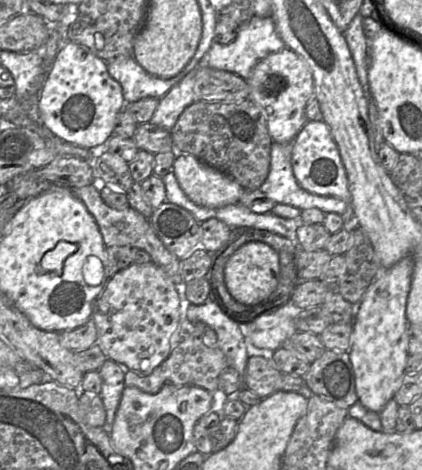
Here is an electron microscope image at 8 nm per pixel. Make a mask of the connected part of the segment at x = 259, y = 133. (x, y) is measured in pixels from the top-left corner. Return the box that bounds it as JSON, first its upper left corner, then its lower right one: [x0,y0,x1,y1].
[171,101,272,190]

